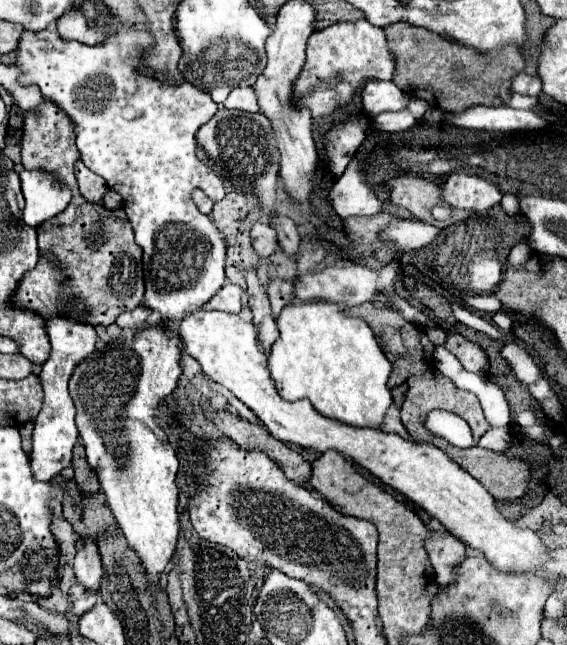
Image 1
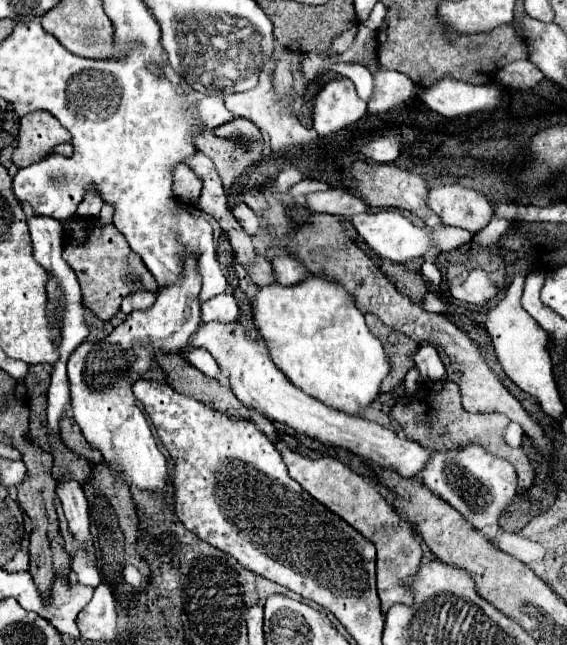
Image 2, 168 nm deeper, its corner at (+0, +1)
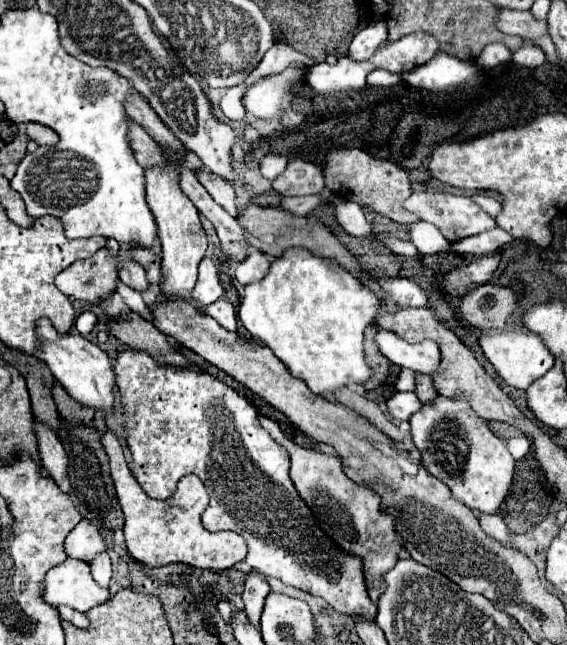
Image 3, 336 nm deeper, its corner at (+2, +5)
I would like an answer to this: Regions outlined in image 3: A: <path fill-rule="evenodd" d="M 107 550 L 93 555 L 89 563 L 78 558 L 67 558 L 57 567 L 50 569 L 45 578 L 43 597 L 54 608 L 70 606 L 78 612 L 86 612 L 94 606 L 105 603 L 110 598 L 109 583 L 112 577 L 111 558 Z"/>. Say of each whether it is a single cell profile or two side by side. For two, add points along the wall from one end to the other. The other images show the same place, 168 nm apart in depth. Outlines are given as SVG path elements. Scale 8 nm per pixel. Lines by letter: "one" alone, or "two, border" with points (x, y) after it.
A: two, border (89, 563), (93, 579), (99, 585), (108, 588)

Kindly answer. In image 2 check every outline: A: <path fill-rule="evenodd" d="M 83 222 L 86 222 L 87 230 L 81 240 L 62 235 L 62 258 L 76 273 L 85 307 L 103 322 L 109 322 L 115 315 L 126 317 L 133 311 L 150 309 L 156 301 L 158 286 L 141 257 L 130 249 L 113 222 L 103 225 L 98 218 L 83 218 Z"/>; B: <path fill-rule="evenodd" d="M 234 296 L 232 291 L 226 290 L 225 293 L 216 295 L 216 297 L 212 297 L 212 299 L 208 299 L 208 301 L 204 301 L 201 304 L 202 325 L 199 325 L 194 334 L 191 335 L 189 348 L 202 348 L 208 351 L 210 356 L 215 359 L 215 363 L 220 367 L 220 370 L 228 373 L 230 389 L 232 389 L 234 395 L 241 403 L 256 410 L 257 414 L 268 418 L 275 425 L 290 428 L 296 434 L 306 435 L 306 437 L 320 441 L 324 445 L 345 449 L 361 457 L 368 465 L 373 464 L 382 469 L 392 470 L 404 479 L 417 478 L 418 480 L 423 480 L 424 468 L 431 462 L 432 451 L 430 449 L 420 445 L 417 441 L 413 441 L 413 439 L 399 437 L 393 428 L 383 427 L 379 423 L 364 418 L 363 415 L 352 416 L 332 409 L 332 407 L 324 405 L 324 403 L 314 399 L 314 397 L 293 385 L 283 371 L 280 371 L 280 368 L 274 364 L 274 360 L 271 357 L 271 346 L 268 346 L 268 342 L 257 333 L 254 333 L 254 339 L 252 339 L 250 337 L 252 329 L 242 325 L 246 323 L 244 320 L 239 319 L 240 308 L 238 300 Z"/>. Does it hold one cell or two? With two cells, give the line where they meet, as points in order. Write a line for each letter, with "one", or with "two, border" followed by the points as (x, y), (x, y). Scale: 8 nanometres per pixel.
A: two, border (154, 292), (138, 290), (129, 294), (120, 303), (118, 310), (120, 314)
B: two, border (239, 319), (230, 321), (212, 319), (202, 322)

